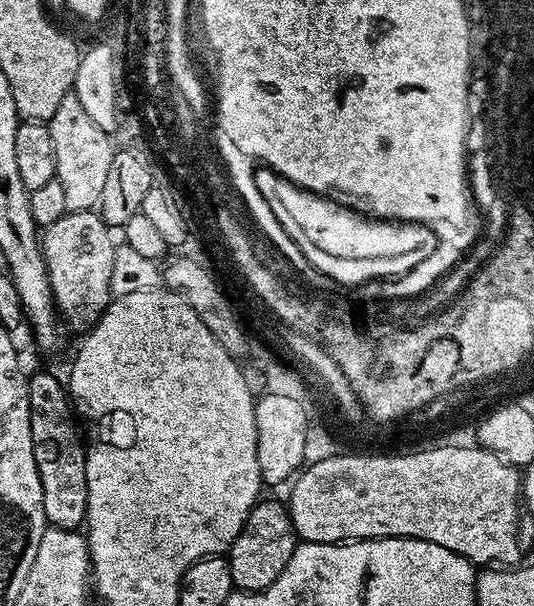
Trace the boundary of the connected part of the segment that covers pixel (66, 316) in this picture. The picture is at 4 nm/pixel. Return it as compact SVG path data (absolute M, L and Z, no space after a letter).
M65 211L58 222L42 232L44 261L48 271L48 282L52 301L56 304L59 319L72 328L87 330L99 320L114 297L110 288L116 244L113 233L100 217L99 211Z

